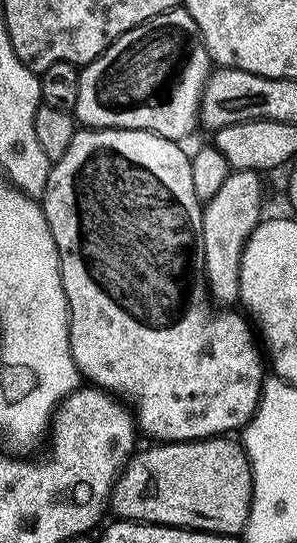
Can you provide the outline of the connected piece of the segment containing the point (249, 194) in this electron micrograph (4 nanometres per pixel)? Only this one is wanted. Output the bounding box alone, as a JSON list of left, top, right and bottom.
[201,174,263,306]

